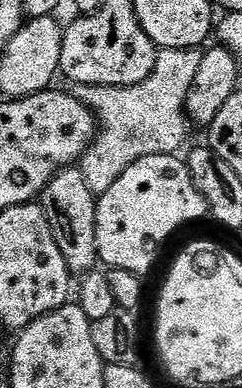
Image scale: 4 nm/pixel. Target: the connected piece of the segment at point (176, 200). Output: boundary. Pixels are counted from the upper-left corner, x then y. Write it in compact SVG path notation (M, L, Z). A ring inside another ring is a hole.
M173 154L144 156L144 160L131 162L130 166L97 199L96 244L98 260L103 267L123 270L139 276L158 262L158 245L166 242L181 226L207 217L204 196L196 188L185 161Z

